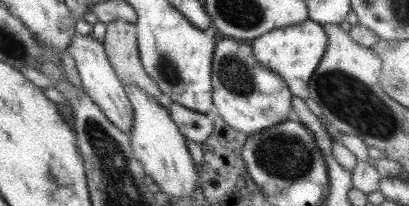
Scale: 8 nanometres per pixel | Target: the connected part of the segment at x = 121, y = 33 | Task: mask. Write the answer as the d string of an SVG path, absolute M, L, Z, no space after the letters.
M116 20L105 25L105 38L102 43L120 82L142 89L159 102L158 96L162 92L142 67L136 25L124 20Z

